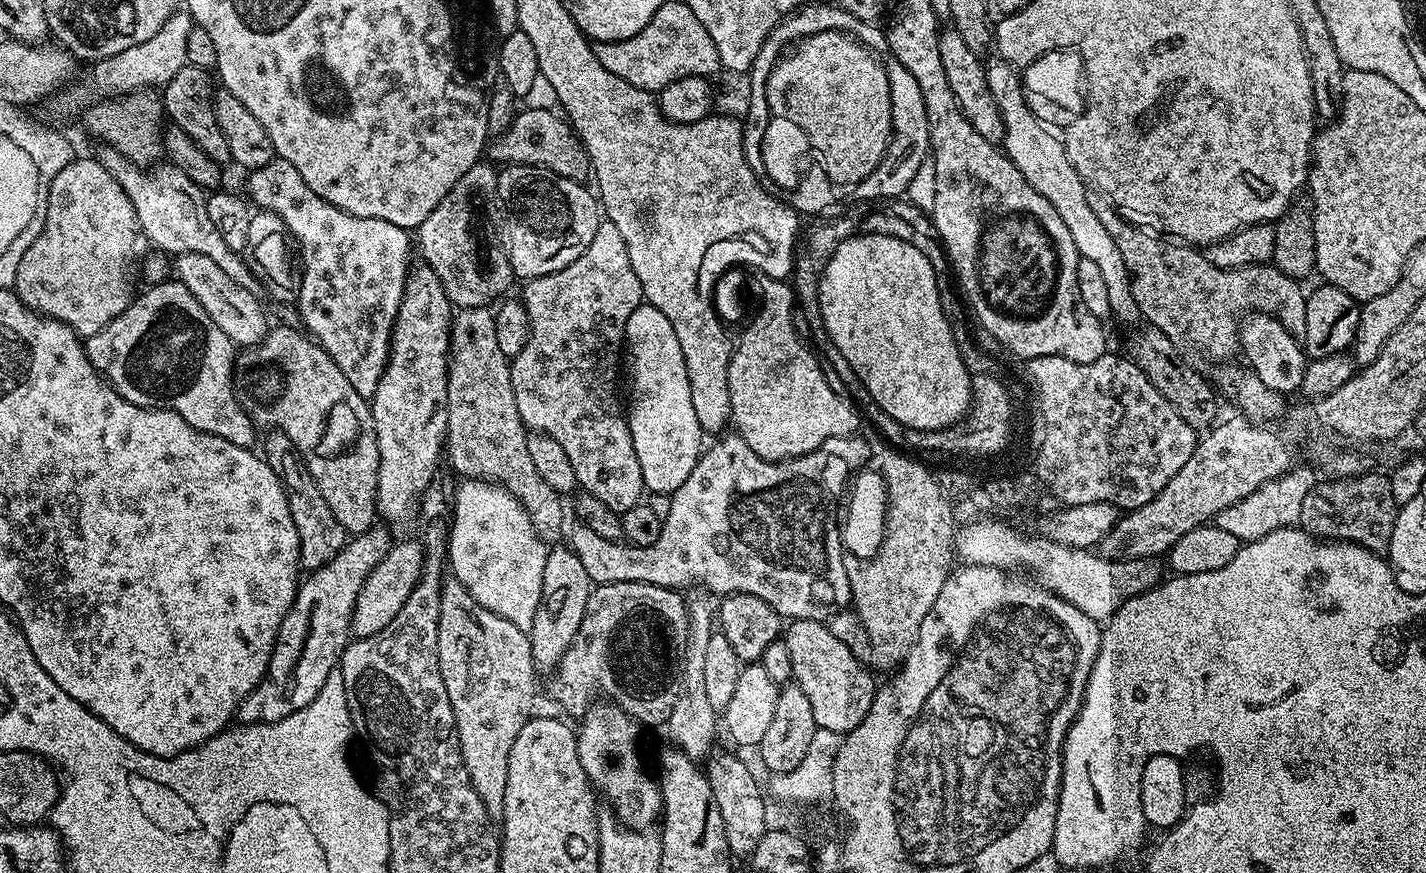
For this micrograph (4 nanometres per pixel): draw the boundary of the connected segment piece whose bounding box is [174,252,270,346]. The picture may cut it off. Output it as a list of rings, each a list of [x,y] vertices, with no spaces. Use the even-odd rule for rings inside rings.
[[[179,253],[174,260],[174,276],[186,286],[186,290],[190,290],[190,294],[194,294],[194,298],[198,298],[202,310],[206,310],[206,314],[214,318],[214,326],[218,326],[222,334],[229,336],[233,344],[257,344],[268,335],[270,323],[268,324],[267,318],[264,317],[263,306],[256,301],[257,293],[238,286],[238,282],[231,280],[226,270],[218,266],[218,262],[210,262],[206,254]]]

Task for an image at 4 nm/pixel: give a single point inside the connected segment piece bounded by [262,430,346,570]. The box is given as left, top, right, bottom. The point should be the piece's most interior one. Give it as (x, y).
(322, 537)

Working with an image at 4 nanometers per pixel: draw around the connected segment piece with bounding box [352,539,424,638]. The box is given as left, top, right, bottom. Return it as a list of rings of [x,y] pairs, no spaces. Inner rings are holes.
[[[419,539],[404,540],[401,544],[393,543],[389,547],[386,558],[382,558],[382,562],[378,562],[374,570],[370,570],[370,574],[362,584],[362,590],[358,592],[358,602],[354,602],[352,615],[353,637],[378,634],[378,630],[383,630],[386,626],[390,626],[390,622],[394,622],[406,598],[410,598],[423,565],[424,550]]]

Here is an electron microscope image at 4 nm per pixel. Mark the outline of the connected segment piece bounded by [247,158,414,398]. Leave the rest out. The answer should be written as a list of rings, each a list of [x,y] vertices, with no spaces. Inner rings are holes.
[[[274,158],[266,166],[251,169],[249,176],[252,177],[248,180],[247,195],[251,203],[257,209],[278,214],[288,227],[289,237],[298,245],[299,255],[300,252],[304,255],[300,300],[308,300],[309,326],[316,328],[315,335],[319,344],[328,351],[338,370],[342,370],[342,374],[350,378],[350,386],[354,386],[358,394],[370,398],[378,390],[378,382],[388,364],[392,327],[410,271],[408,259],[412,252],[414,256],[413,245],[412,248],[408,245],[409,233],[394,226],[394,222],[382,222],[378,218],[358,218],[326,202],[318,194],[314,194],[314,190],[310,190],[306,182],[302,182],[302,174],[298,174],[298,170],[294,170],[294,166],[290,166],[290,162],[285,160]]]

